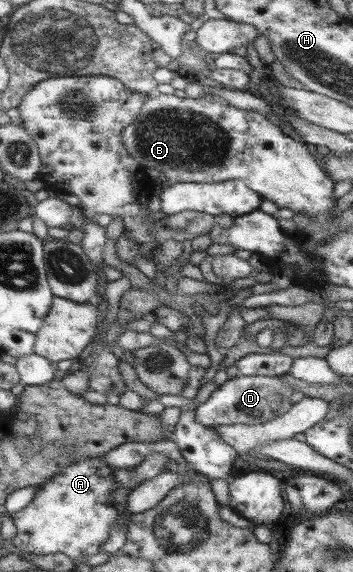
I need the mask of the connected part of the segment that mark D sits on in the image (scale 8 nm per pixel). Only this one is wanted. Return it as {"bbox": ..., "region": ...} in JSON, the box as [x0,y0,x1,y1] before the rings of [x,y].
{"bbox":[194,376,293,426],"region":[[[240,376],[227,379],[211,392],[207,400],[194,409],[194,420],[202,426],[228,426],[229,424],[262,424],[275,416],[283,416],[291,407],[288,398],[293,390],[283,378],[271,376]]]}

